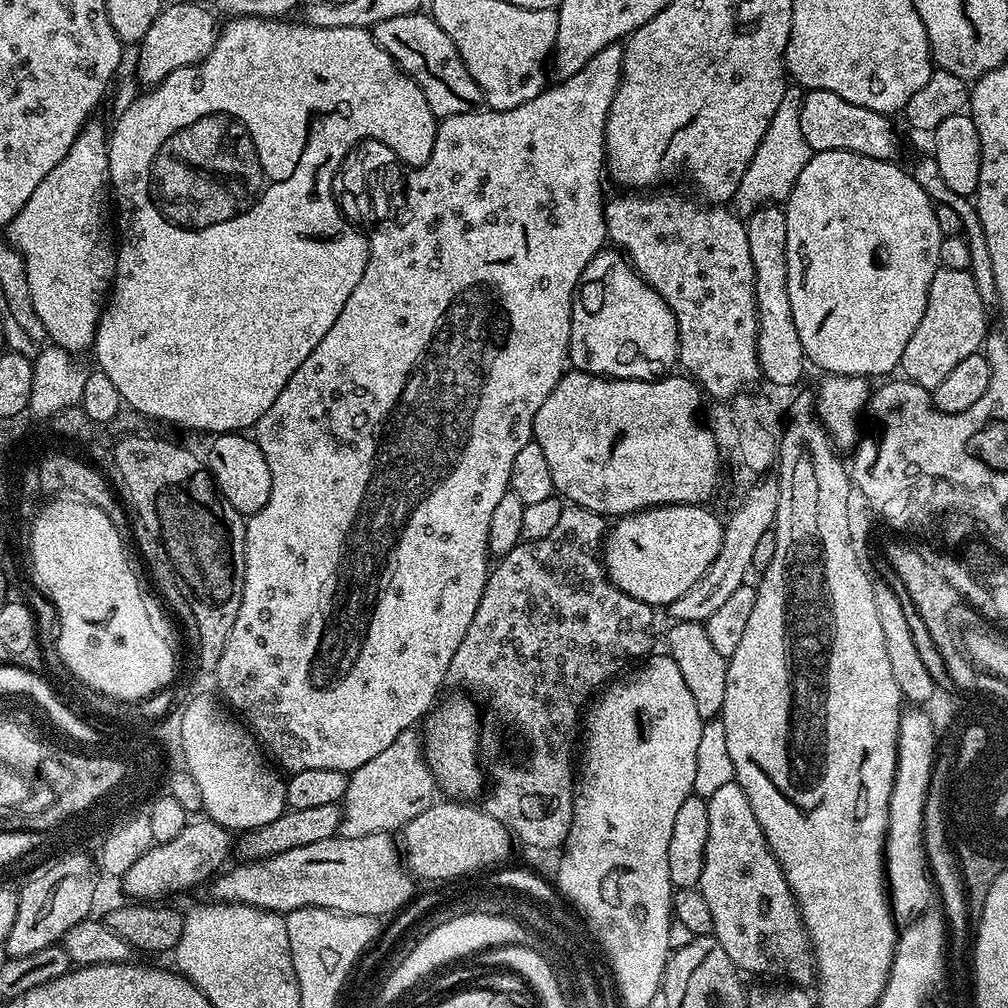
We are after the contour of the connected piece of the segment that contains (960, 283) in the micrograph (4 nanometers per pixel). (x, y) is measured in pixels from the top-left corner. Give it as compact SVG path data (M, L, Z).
M937 268L934 282L930 282L926 314L922 314L918 330L914 330L910 342L906 342L906 350L902 350L899 371L903 379L929 390L937 388L962 358L970 358L970 354L981 351L990 332L984 307L986 301L978 294L971 272Z

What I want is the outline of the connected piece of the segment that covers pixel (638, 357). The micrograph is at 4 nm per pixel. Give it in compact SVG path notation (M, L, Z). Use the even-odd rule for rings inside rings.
M602 250L582 270L572 299L568 358L578 372L614 380L655 380L673 371L680 355L678 326L670 306L654 291L619 251Z

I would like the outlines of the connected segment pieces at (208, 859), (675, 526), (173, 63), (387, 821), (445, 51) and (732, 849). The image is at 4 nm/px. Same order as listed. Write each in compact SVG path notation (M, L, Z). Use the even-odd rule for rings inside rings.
M207 818L193 819L178 838L170 838L170 842L161 844L153 843L146 854L126 870L122 878L124 892L133 896L136 902L148 902L151 896L164 896L167 892L182 892L203 880L211 881L229 863L228 855L232 856L233 852L234 836L229 829Z
M662 504L659 508L644 508L641 512L629 512L615 521L616 524L607 529L602 545L604 571L630 598L638 598L638 602L646 602L653 606L667 606L674 598L682 598L702 574L718 558L718 550L722 546L724 524L708 506L698 504Z
M172 4L161 7L138 44L140 57L136 60L136 76L144 86L155 86L164 81L170 73L179 68L190 68L211 54L216 45L218 23L200 4Z
M412 730L403 732L382 750L382 754L370 758L366 766L358 766L349 775L342 801L339 835L362 838L379 832L399 833L433 804L437 796L436 780L424 760L421 737Z
M423 11L402 14L398 18L386 18L378 22L371 30L372 36L394 58L394 62L422 90L426 106L437 116L443 118L454 114L470 114L485 107L484 95L470 78L470 70L462 62L450 34L432 20L431 15Z
M735 782L721 786L719 790L714 790L712 796L707 797L707 802L710 810L710 838L706 838L706 858L702 866L702 878L698 887L702 898L706 898L706 903L710 905L710 914L714 917L712 930L716 941L722 946L722 950L726 950L726 954L730 954L730 958L741 973L753 972L756 976L781 976L779 979L789 985L808 986L811 980L813 983L816 976L816 961L812 954L812 941L808 939L808 932L805 930L800 917L800 907L796 905L796 897L793 896L790 886L786 882L782 866L774 858L774 854L762 834L762 826L758 826L758 818L754 818L754 810L750 810L750 802L746 799L742 786L738 786Z

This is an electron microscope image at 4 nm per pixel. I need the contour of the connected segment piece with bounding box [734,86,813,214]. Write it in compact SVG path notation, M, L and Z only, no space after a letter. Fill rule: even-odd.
M799 86L785 87L782 103L778 105L774 118L770 118L770 126L766 126L766 134L762 134L762 142L758 142L758 150L754 150L754 158L750 158L746 166L746 174L742 174L742 182L738 182L734 197L737 213L751 214L756 208L787 201L794 182L798 182L798 174L802 174L806 162L810 162L813 151L802 135L804 93L805 89Z

